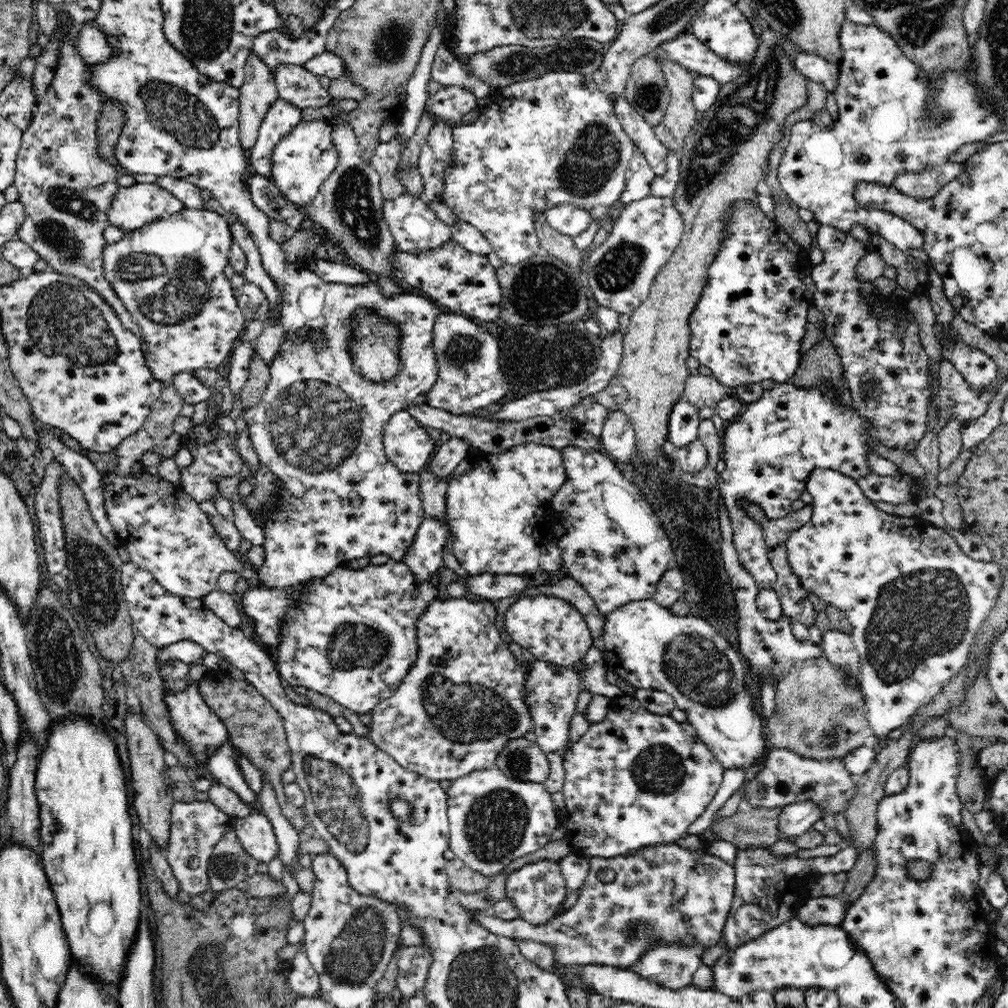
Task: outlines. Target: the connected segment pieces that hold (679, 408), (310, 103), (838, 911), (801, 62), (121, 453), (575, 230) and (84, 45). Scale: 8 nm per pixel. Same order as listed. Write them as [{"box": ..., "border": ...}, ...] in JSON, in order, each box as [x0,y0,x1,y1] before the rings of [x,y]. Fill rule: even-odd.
[{"box":[668,400,698,448],"border":[[[679,400],[672,407],[668,419],[668,438],[674,448],[682,448],[698,439],[698,417],[696,407],[687,400]]]},{"box":[274,64,330,108],"border":[[[280,64],[274,72],[274,80],[279,92],[279,98],[293,103],[298,108],[320,108],[328,105],[330,102],[330,94],[322,84],[320,84],[319,77],[313,72],[306,70],[306,68],[296,64]]]},{"box":[797,895,847,925],"border":[[[839,895],[810,898],[798,908],[797,915],[808,925],[840,925],[847,913]]]},{"box":[792,51,840,92],"border":[[[804,51],[796,52],[792,56],[792,63],[806,79],[822,84],[827,92],[832,92],[836,88],[840,69],[820,55],[810,55]]]},{"box":[114,428,156,477],"border":[[[140,428],[134,434],[130,434],[128,438],[124,438],[114,451],[118,457],[115,473],[122,477],[131,475],[134,472],[133,467],[136,463],[142,460],[142,456],[148,450],[152,450],[156,443],[156,441],[150,438],[150,435],[146,433],[144,428]]]},{"box":[544,203,598,238],"border":[[[564,203],[549,208],[544,218],[550,228],[573,238],[588,230],[590,224],[596,220],[592,214],[597,212],[598,210],[584,211],[582,207]]]},{"box":[77,22,112,65],"border":[[[88,22],[78,32],[77,47],[80,57],[89,65],[104,64],[112,57],[112,47],[107,42],[106,35],[99,29],[96,22]]]}]

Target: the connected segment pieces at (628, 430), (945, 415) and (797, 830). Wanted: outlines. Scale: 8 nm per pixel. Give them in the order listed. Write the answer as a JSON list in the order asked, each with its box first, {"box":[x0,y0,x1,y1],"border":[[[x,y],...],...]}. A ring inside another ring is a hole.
[{"box":[599,410,635,464],"border":[[[608,410],[599,438],[603,452],[616,464],[634,459],[635,432],[624,412]]]},{"box":[936,360,992,426],"border":[[[949,360],[942,362],[940,366],[940,400],[936,404],[940,406],[942,426],[950,423],[952,419],[958,419],[960,424],[982,416],[988,404],[992,400],[992,387],[976,391],[968,387],[964,377],[957,372]]]},{"box":[778,800,830,843],"border":[[[809,800],[783,806],[778,821],[780,839],[795,843],[795,839],[808,832],[816,821],[822,821],[826,813],[830,812]]]}]

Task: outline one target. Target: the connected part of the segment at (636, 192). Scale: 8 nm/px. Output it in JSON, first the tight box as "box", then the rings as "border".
{"box":[619,146,655,205],"border":[[[638,146],[628,167],[626,186],[619,198],[624,205],[650,195],[651,182],[655,177],[655,172]]]}

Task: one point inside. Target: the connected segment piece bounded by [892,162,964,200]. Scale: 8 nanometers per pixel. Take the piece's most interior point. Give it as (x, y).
(918, 185)

